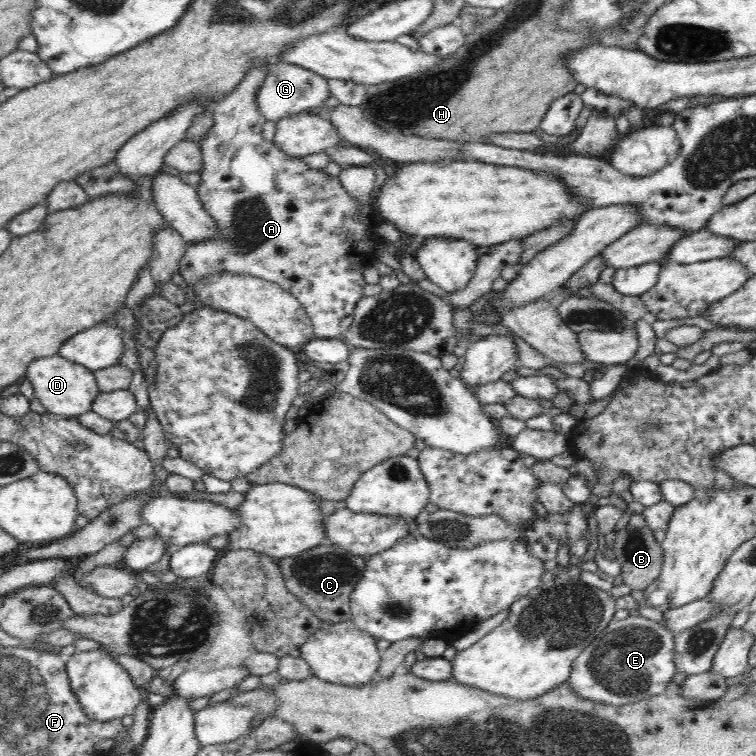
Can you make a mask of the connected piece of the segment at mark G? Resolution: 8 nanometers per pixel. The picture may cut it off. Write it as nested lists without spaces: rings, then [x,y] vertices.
[[[275,60],[267,66],[267,76],[257,92],[257,105],[267,120],[278,122],[284,116],[314,110],[317,106],[323,105],[329,96],[331,90],[327,78],[298,65]]]

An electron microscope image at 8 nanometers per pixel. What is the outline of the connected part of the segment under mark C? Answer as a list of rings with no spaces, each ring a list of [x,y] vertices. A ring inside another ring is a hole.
[[[332,543],[308,549],[298,556],[279,559],[286,588],[324,622],[351,620],[350,595],[366,566],[364,557],[346,552]]]

